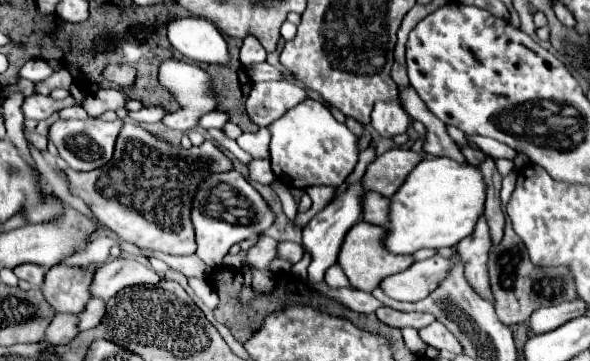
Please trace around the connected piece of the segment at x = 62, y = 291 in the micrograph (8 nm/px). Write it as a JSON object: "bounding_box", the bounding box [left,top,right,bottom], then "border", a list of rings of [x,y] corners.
{"bounding_box":[43,263,97,313],"border":[[[95,263],[75,267],[75,265],[55,265],[47,271],[43,283],[43,295],[55,307],[57,313],[81,313],[91,299],[91,281],[97,271]]]}

